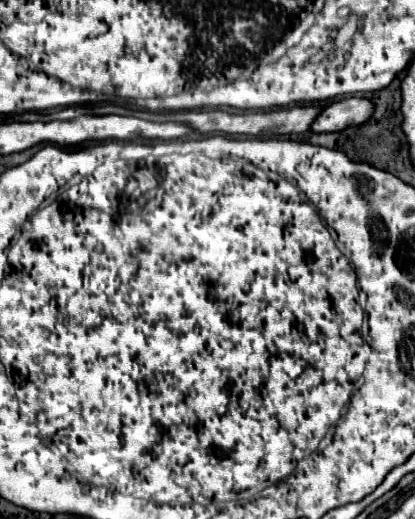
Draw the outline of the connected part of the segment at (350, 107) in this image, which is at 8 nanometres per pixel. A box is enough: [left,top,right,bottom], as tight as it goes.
[312,97,372,133]

